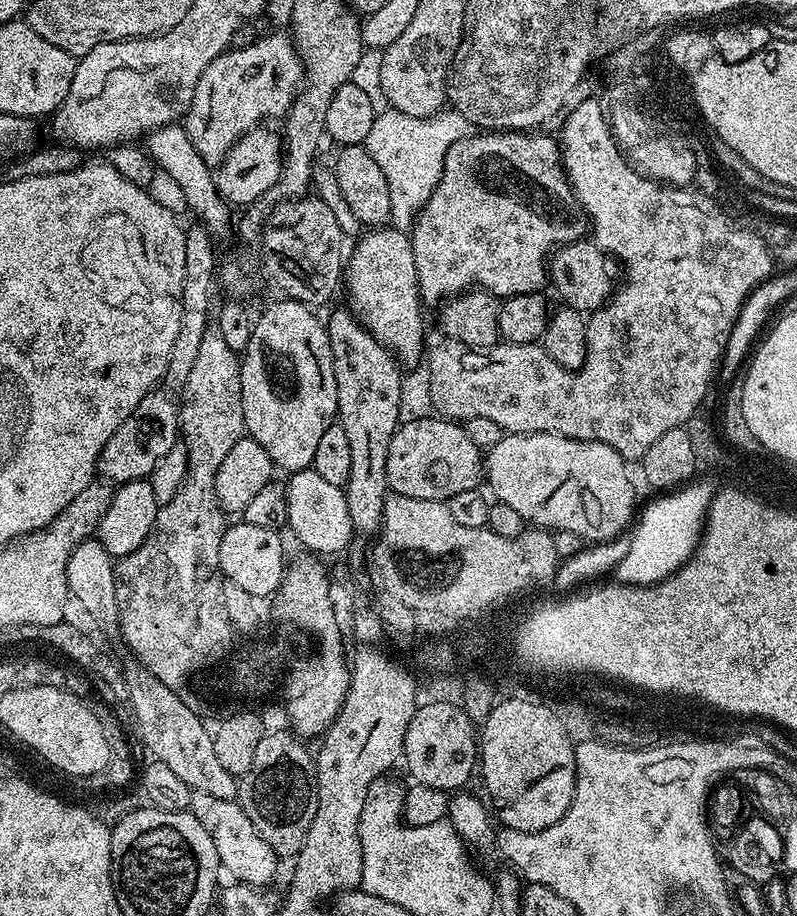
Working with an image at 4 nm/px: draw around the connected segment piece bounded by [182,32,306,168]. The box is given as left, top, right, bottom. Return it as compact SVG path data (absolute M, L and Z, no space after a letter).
M272 32L269 36L246 45L245 48L235 48L214 58L214 62L210 62L210 66L202 70L194 86L194 98L191 99L182 120L182 127L187 130L190 142L211 168L220 166L235 141L255 129L256 124L266 118L285 117L306 75L301 53L294 47L291 35L284 33L283 36L280 32Z

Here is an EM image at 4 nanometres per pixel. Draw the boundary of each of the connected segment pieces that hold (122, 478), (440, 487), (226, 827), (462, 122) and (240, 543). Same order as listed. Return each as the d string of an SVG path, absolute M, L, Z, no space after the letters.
M157 386L134 406L134 414L114 430L110 442L102 446L96 471L113 485L129 484L132 480L148 480L158 462L177 445L180 430L180 405L164 386Z
M427 414L421 420L405 419L392 435L390 450L386 454L386 478L389 489L395 495L423 500L443 500L447 502L462 490L480 488L482 484L482 450L470 442L470 434L463 423L446 420L435 414Z
M192 793L190 810L202 826L214 838L214 850L218 850L220 867L225 873L232 875L231 879L237 884L249 884L252 888L262 888L271 885L271 880L276 876L276 863L278 857L266 838L254 830L254 822L246 818L246 810L236 800L218 798L214 794Z
M397 108L377 111L374 118L374 126L370 126L370 134L364 139L364 147L368 149L370 158L378 162L382 174L386 174L386 186L390 186L390 210L392 211L391 227L397 228L400 232L408 232L412 223L416 221L416 215L426 206L430 194L438 186L444 169L444 159L454 146L464 136L471 136L474 132L474 125L462 114L451 110L441 110L434 116L428 118L416 118L414 114L402 114Z
M245 522L238 524L229 523L222 534L222 547L218 550L218 560L220 569L224 575L225 581L229 585L232 584L240 592L245 592L245 597L256 598L252 596L268 596L279 592L280 584L284 580L286 571L286 559L284 560L284 540L280 537L281 533L275 528L267 528L266 526L254 526Z

